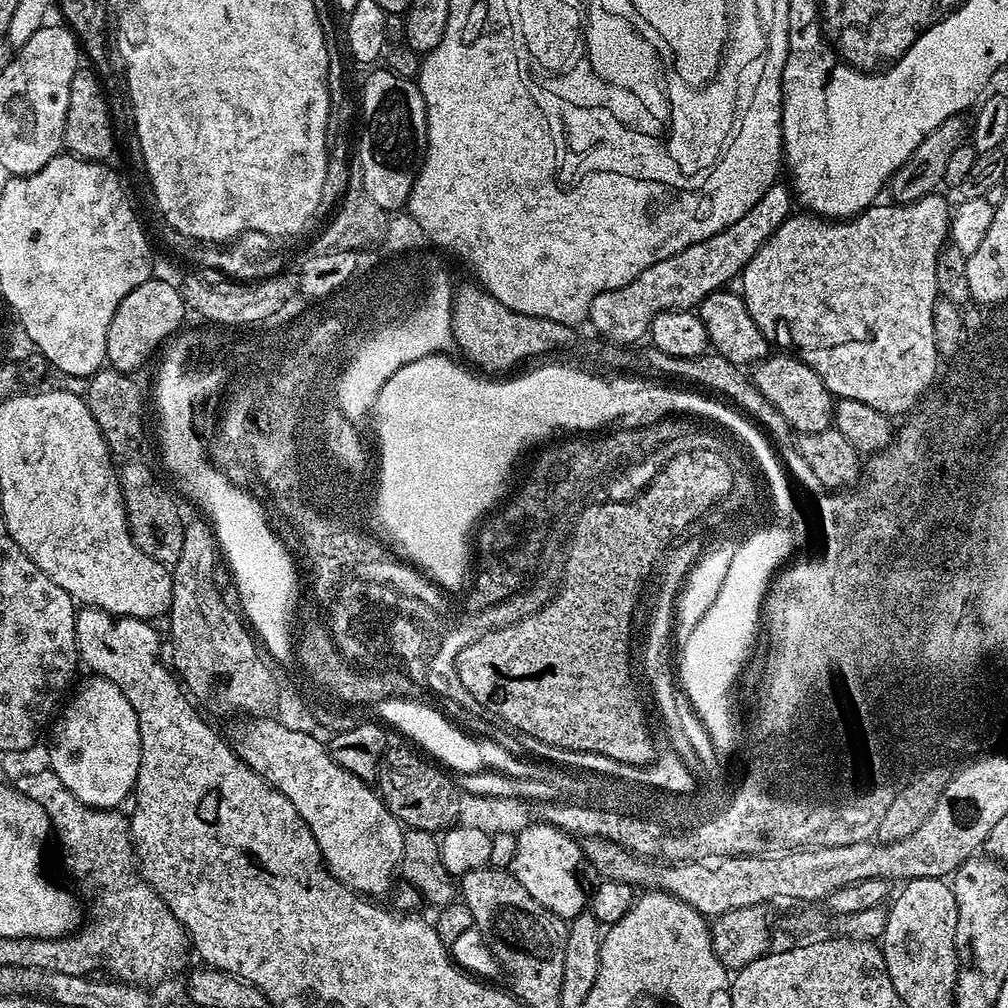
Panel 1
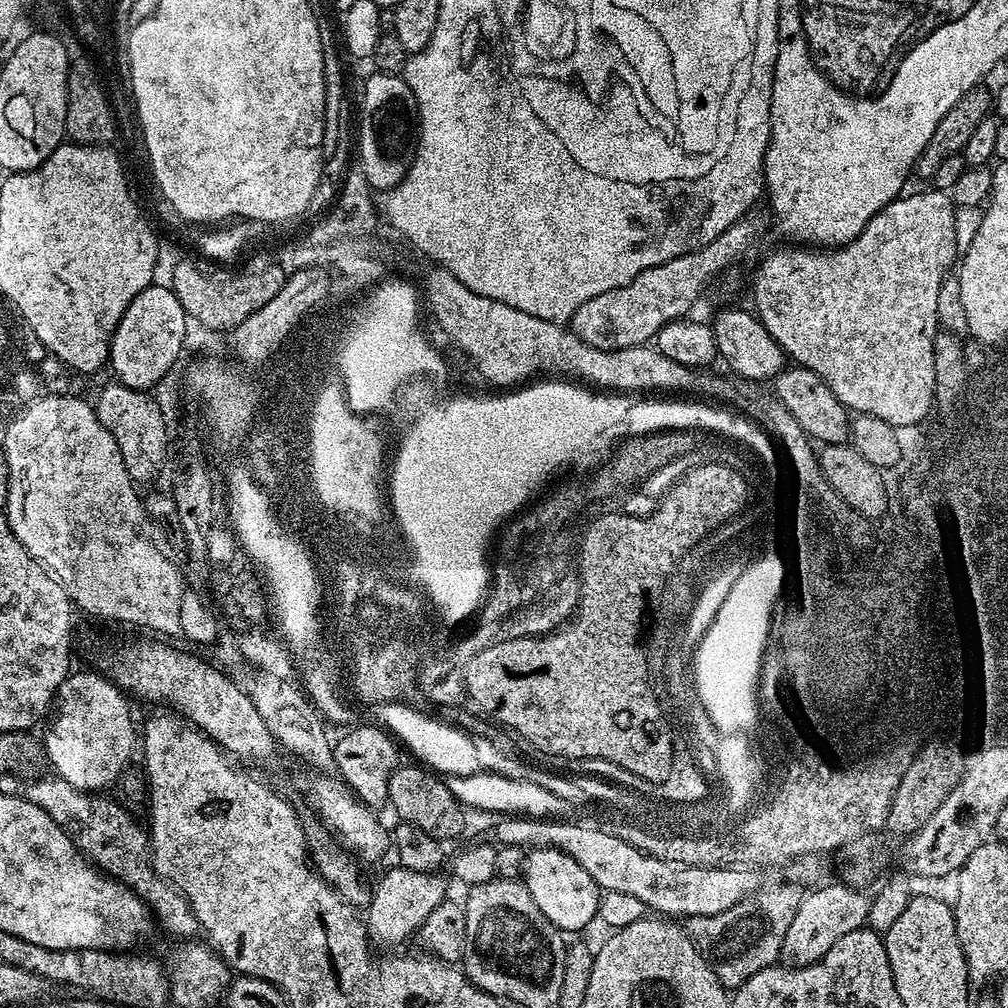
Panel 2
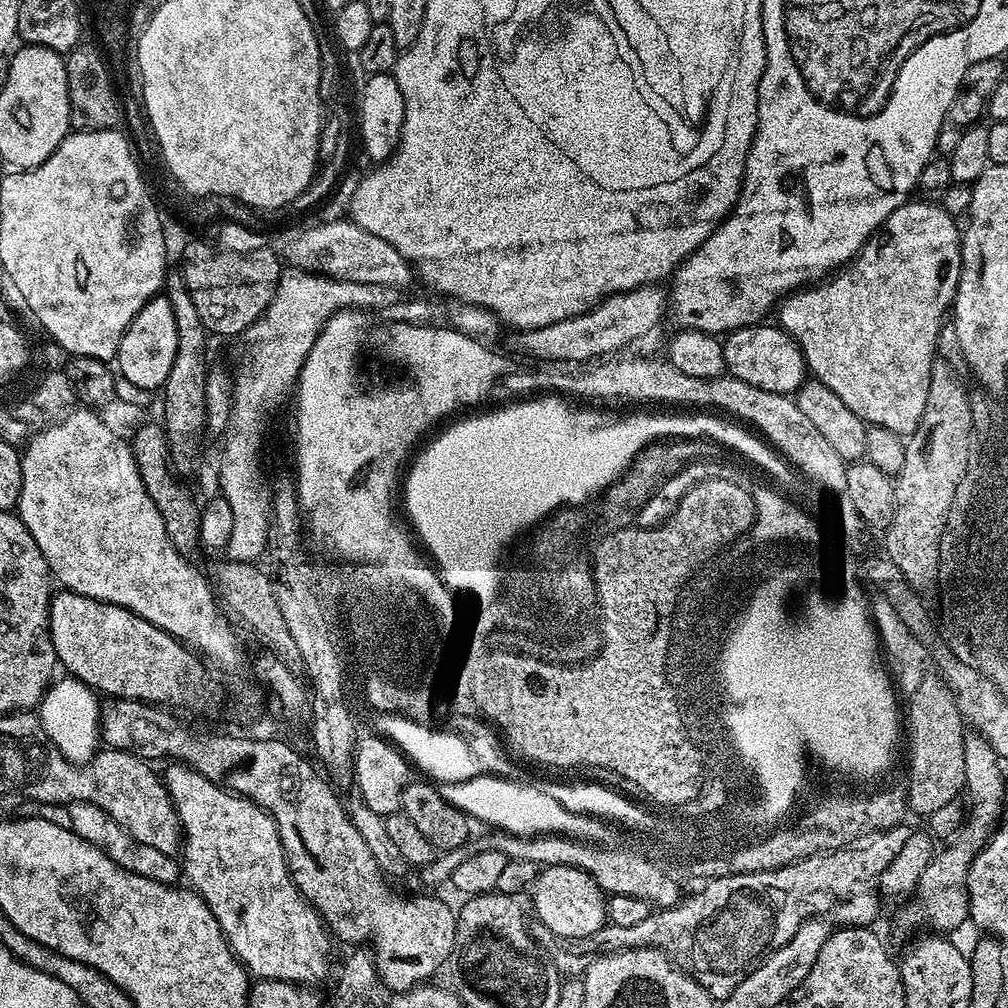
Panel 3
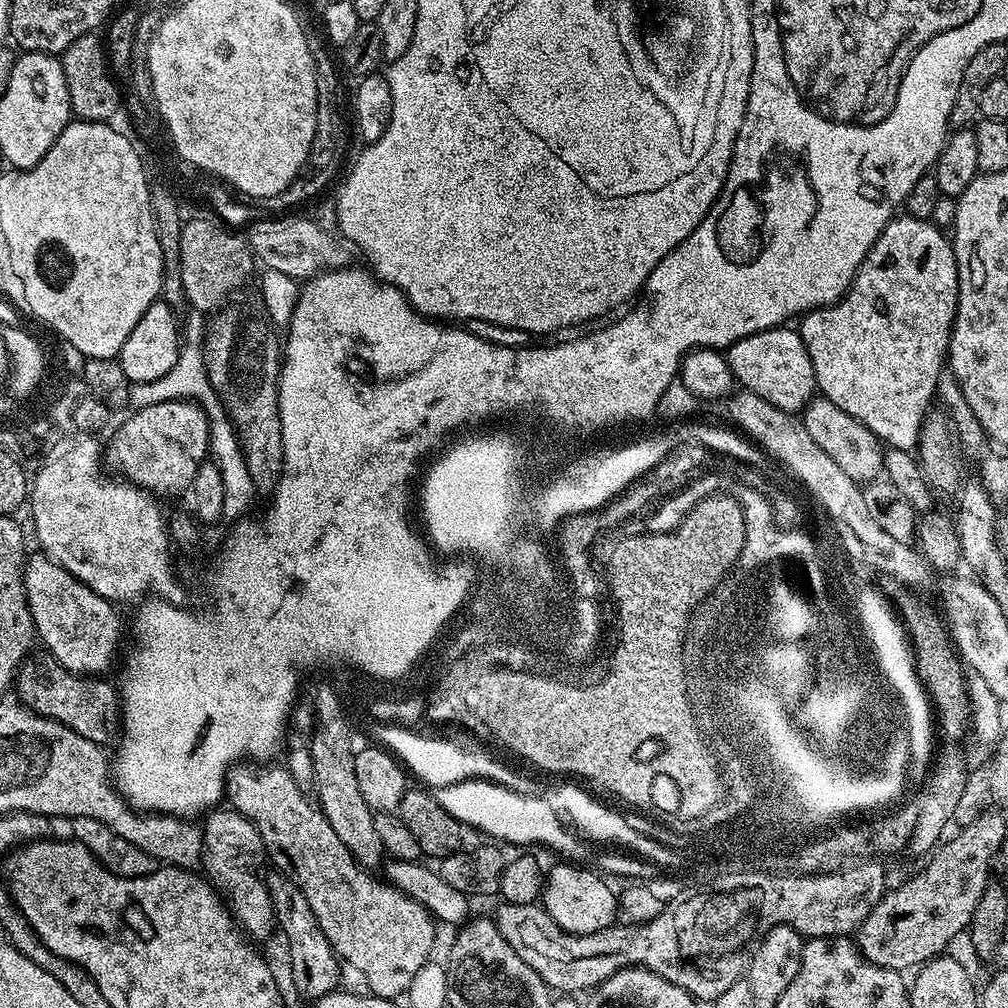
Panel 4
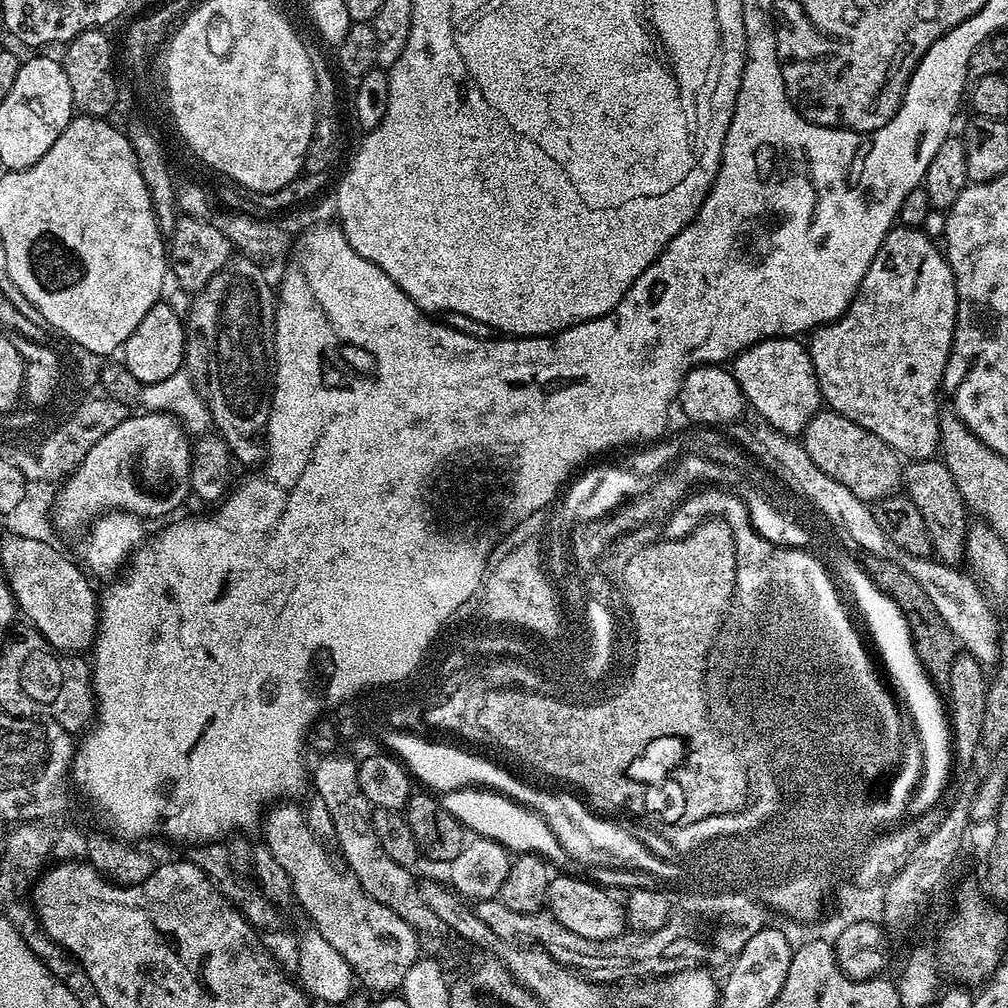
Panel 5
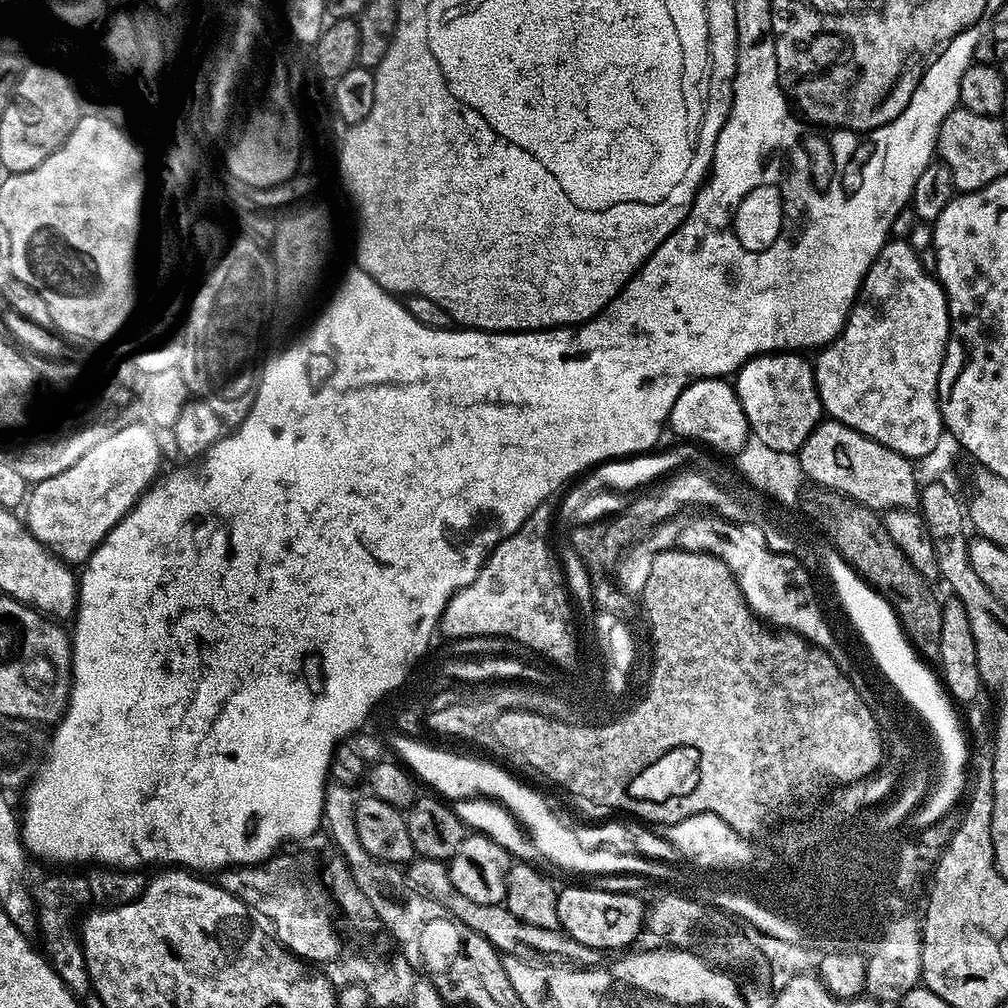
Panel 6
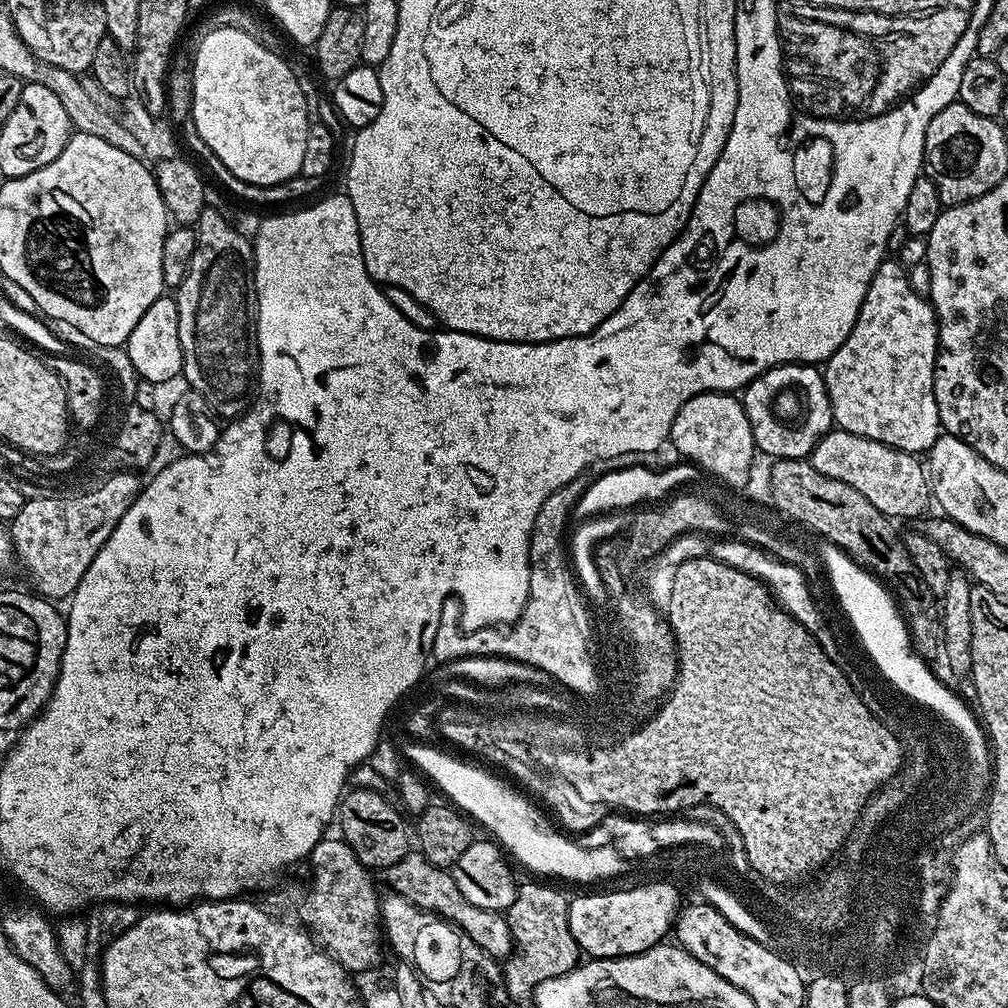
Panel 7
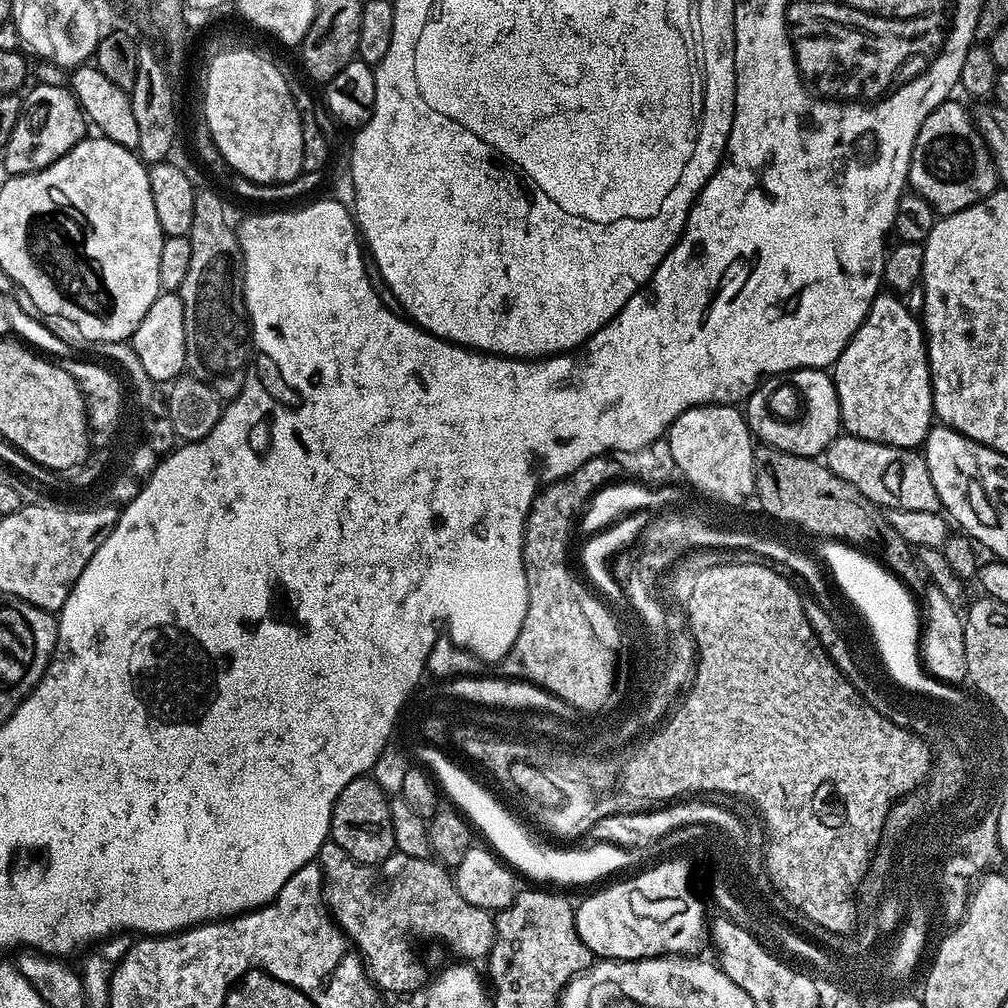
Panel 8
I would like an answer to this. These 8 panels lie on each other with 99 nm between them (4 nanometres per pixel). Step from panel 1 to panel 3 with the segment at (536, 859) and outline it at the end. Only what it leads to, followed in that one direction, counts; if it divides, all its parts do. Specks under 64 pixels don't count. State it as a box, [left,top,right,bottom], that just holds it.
[531,866,606,940]

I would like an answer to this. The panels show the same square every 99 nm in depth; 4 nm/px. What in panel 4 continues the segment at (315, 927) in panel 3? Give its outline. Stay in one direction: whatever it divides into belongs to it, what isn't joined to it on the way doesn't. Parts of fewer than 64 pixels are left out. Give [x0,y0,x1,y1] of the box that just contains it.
[202,810,274,941]

